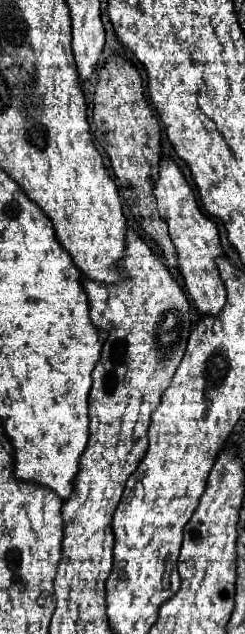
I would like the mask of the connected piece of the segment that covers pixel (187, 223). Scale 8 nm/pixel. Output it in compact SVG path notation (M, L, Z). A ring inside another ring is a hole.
M166 158L160 160L160 180L154 188L154 196L158 200L160 218L168 224L170 238L176 246L180 272L184 276L188 294L192 296L192 300L202 316L218 316L226 302L226 290L224 290L224 282L220 278L218 264L216 264L216 260L224 256L224 250L220 246L218 228L216 228L214 220L206 218L202 214L202 210L196 204L194 192L188 186L188 182L184 180L180 168Z

